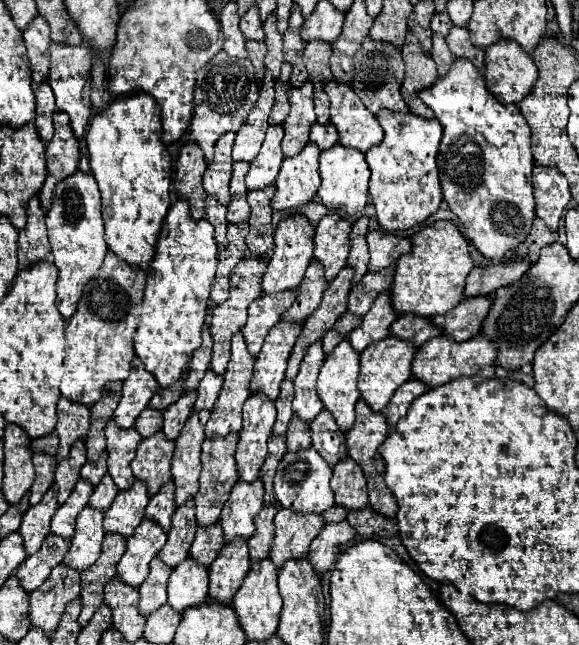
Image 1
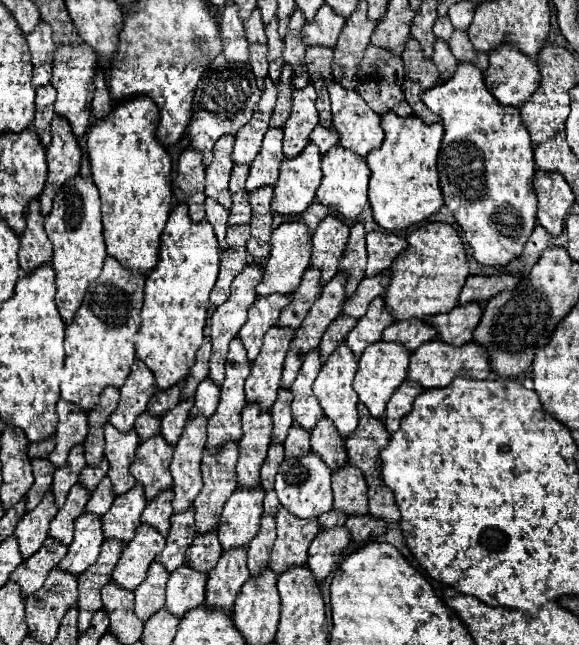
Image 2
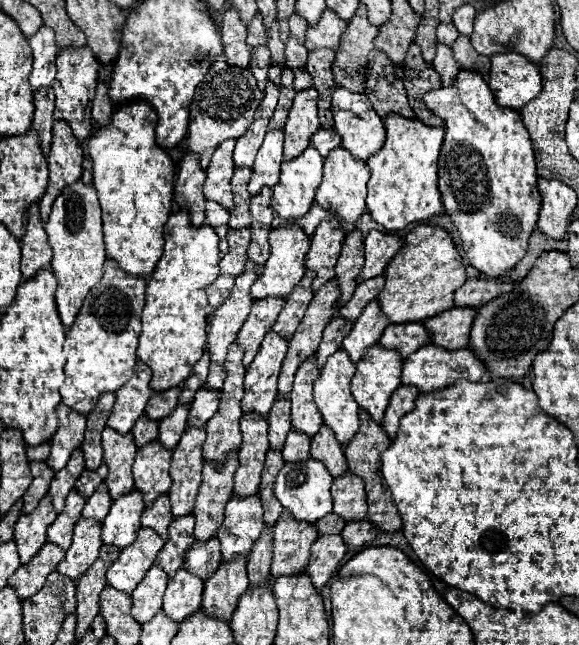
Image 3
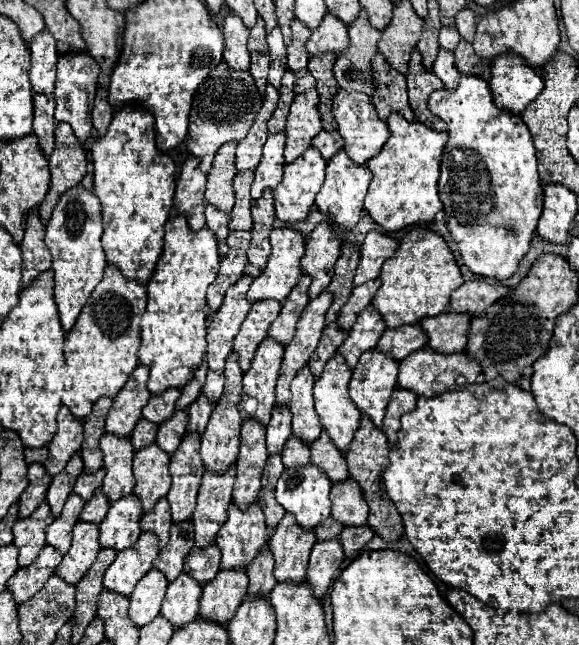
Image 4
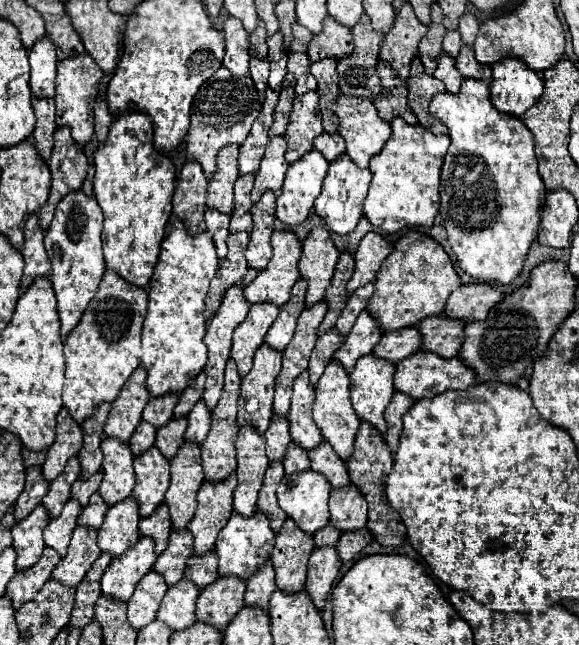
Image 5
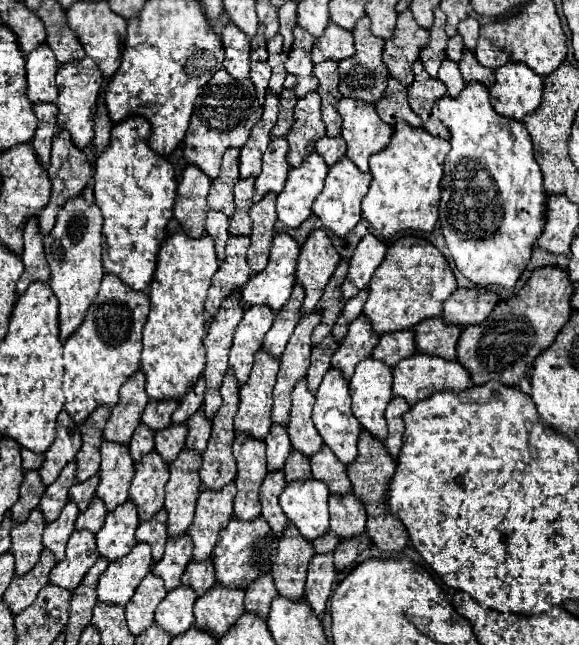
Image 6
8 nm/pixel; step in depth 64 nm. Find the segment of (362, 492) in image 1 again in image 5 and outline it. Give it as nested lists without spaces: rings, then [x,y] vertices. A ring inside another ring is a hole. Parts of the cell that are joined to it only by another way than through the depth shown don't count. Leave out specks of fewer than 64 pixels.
[[[354,484],[330,492],[330,524],[338,530],[358,530],[368,522],[368,504]]]

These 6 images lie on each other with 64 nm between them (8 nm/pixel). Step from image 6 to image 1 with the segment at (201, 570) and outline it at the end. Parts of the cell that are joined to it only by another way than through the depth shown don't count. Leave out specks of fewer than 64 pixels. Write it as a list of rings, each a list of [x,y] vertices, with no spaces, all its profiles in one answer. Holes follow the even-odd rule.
[[[220,522],[210,526],[198,526],[196,540],[190,546],[190,558],[194,558],[204,566],[210,566],[222,546],[224,546],[224,536]]]

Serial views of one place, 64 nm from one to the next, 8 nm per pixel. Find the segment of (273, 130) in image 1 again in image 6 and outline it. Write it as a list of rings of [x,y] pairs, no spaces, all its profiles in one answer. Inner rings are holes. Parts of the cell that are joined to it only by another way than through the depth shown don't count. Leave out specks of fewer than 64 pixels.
[[[284,138],[270,140],[270,146],[262,158],[262,172],[256,176],[256,186],[252,196],[254,202],[260,202],[268,192],[276,194],[282,192],[290,170],[290,164],[286,162],[286,152],[288,152],[288,142]]]

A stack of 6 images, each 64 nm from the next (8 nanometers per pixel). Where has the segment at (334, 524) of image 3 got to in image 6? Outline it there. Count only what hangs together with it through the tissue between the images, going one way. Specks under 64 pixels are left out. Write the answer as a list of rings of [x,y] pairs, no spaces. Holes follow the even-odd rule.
[[[324,532],[322,536],[318,536],[318,540],[314,540],[314,550],[316,554],[324,554],[324,552],[332,552],[338,546],[338,536],[334,536],[334,532]]]

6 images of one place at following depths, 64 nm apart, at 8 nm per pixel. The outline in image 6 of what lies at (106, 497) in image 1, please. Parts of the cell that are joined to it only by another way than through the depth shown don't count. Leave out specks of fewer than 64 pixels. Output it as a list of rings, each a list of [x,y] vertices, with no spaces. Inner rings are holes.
[[[92,498],[90,506],[78,514],[78,520],[76,520],[76,530],[90,530],[90,532],[98,532],[104,524],[104,518],[106,518],[108,510],[104,506],[104,502],[100,498]]]

